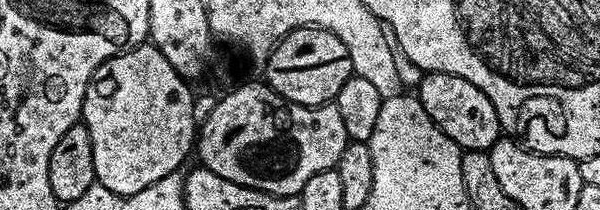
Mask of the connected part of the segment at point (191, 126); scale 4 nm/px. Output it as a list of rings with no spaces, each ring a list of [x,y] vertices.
[[[150,44],[132,46],[105,60],[93,72],[85,92],[81,121],[89,128],[93,140],[93,168],[102,186],[118,194],[132,194],[180,169],[179,165],[197,142],[197,119],[193,112],[196,95],[187,86],[190,86],[188,79],[180,76],[159,49]]]

